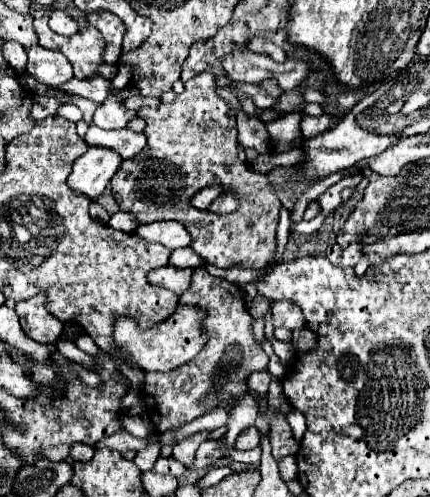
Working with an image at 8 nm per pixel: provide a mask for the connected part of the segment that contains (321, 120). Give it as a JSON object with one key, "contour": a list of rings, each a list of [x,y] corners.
{"contour":[[[322,115],[322,117],[304,117],[302,119],[302,135],[308,139],[308,137],[314,137],[318,133],[324,133],[332,127],[332,123],[338,123],[340,119],[338,117],[330,117],[330,115]]]}

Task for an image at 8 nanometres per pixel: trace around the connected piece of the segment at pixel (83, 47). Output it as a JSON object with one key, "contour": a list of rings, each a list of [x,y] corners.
{"contour":[[[48,9],[34,11],[34,29],[38,33],[38,43],[46,49],[64,53],[74,67],[74,77],[94,77],[102,63],[102,33],[98,33],[98,29],[92,25],[84,25],[76,35],[62,37],[48,27],[48,17]]]}

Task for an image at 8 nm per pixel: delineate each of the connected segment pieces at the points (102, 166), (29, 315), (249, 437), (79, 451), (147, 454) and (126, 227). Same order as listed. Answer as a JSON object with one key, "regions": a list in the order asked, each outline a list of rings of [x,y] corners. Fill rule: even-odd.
{"regions":[[[[88,149],[74,163],[74,169],[68,177],[68,187],[86,195],[90,201],[96,201],[118,171],[120,163],[122,159],[112,149]]],[[[34,295],[16,305],[24,333],[38,343],[54,343],[62,333],[62,321],[46,311],[46,295]]],[[[250,427],[250,429],[246,429],[244,433],[238,435],[234,447],[240,449],[240,451],[246,451],[246,449],[254,449],[254,447],[258,447],[258,443],[260,443],[260,433],[258,433],[256,427]]],[[[76,443],[76,445],[72,445],[72,453],[70,455],[72,455],[74,461],[90,461],[92,455],[94,455],[94,449],[84,445],[84,443]]],[[[154,441],[154,445],[150,445],[150,449],[142,449],[142,453],[136,453],[134,463],[140,467],[140,471],[150,471],[158,457],[160,457],[160,445],[158,445],[158,441]]],[[[118,211],[118,213],[114,213],[112,219],[110,219],[110,227],[118,229],[118,231],[128,231],[128,233],[132,233],[132,231],[138,227],[138,219],[136,219],[134,215],[130,215],[130,213]]]]}

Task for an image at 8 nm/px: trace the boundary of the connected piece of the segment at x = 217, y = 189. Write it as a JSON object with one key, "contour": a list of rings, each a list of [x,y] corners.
{"contour":[[[212,185],[199,191],[192,199],[191,205],[199,210],[207,209],[222,192],[221,185]]]}

